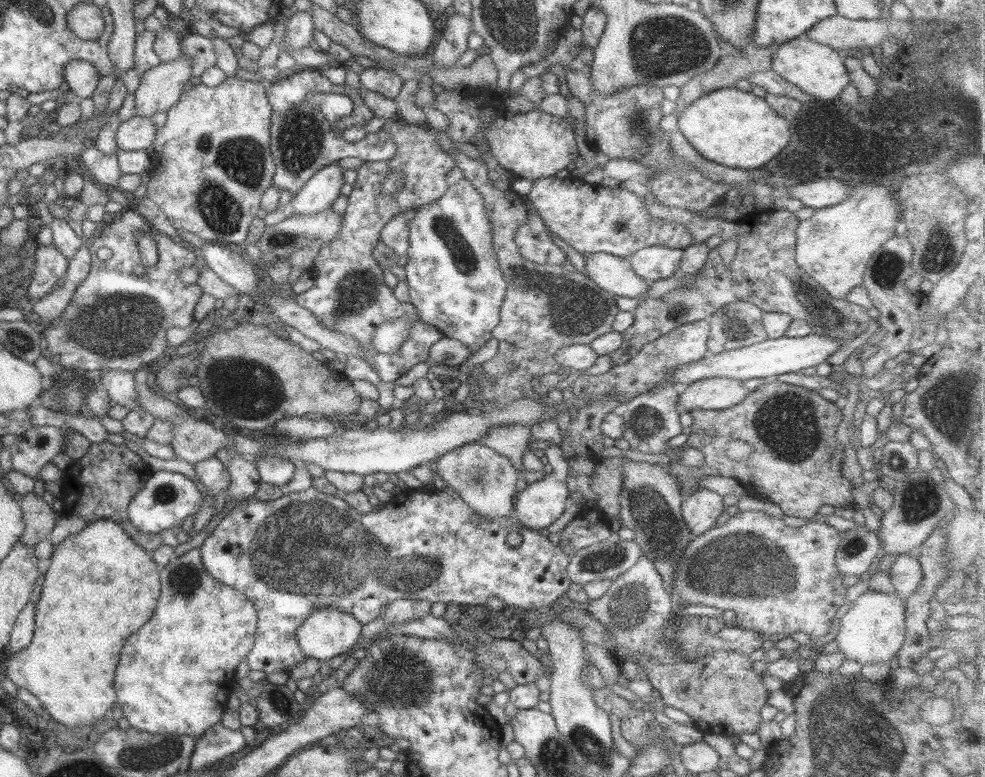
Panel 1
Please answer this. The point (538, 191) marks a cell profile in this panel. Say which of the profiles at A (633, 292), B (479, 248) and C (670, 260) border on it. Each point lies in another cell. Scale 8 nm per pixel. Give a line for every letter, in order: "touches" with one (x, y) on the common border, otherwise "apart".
A: touches (605, 253)
B: apart
C: touches (644, 247)

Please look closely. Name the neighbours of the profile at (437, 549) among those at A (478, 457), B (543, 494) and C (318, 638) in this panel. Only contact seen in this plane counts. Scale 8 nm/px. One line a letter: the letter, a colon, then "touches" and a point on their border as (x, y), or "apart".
A: touches (474, 511)
B: touches (527, 527)
C: touches (314, 611)

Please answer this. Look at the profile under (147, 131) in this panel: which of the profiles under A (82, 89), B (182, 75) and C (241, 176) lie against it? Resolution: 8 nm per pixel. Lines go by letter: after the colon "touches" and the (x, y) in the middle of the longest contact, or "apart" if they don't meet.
A: apart
B: touches (141, 115)
C: touches (153, 138)

